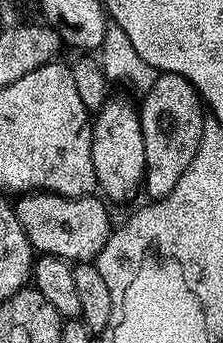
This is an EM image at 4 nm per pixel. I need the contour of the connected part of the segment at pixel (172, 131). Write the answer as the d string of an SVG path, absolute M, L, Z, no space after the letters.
M161 73L147 91L139 108L141 134L144 135L145 175L143 190L151 200L167 197L195 158L206 120L204 103L183 76Z

